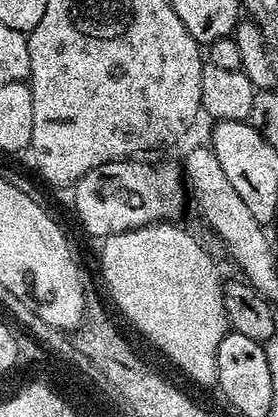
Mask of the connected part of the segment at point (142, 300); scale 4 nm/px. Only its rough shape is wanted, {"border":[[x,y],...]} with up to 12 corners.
{"border":[[175,222],[107,236],[116,307],[212,387],[230,328],[212,255]]}

